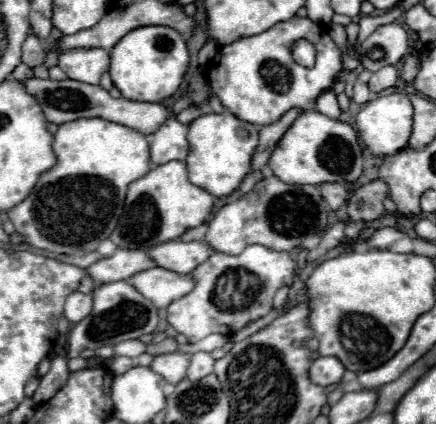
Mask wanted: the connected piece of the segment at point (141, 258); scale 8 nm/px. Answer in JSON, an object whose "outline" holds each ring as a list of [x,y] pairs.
{"outline":[[[118,248],[114,256],[102,258],[88,266],[88,276],[92,280],[104,280],[104,282],[116,282],[116,280],[128,280],[130,276],[154,268],[152,260],[148,260],[148,254],[144,250],[126,250]]]}

